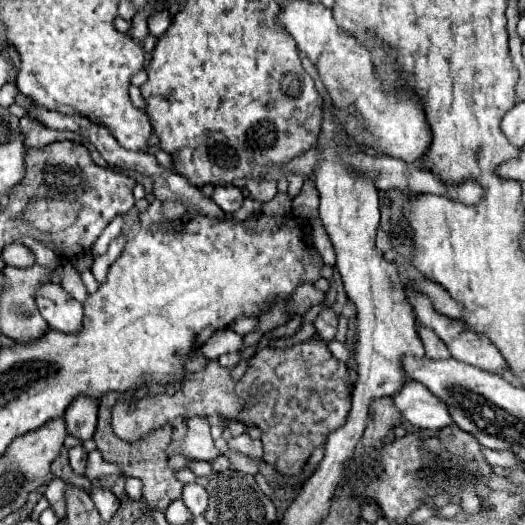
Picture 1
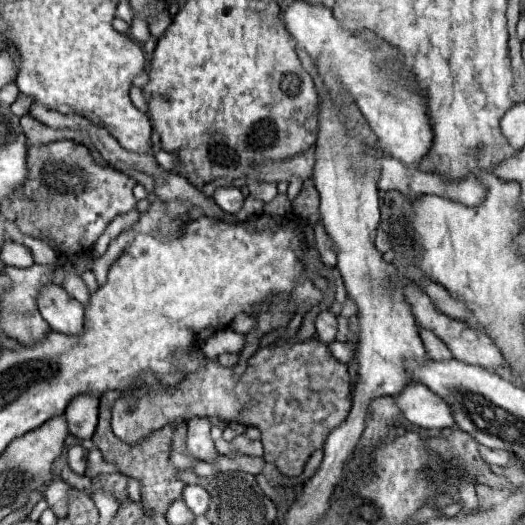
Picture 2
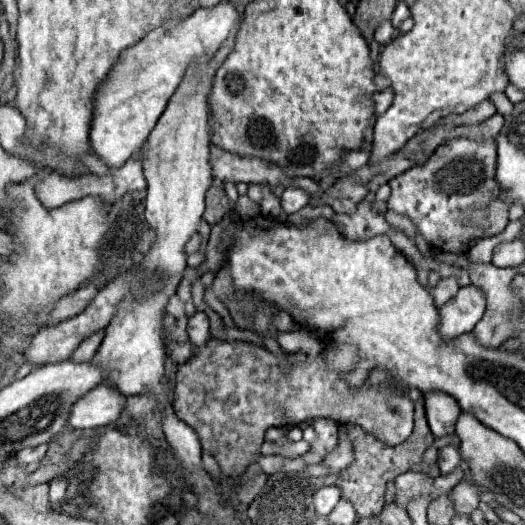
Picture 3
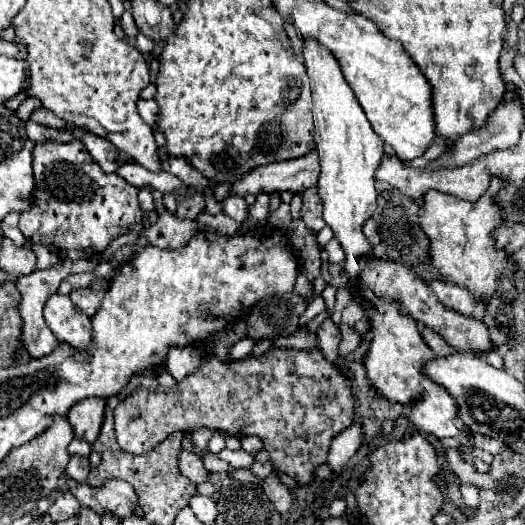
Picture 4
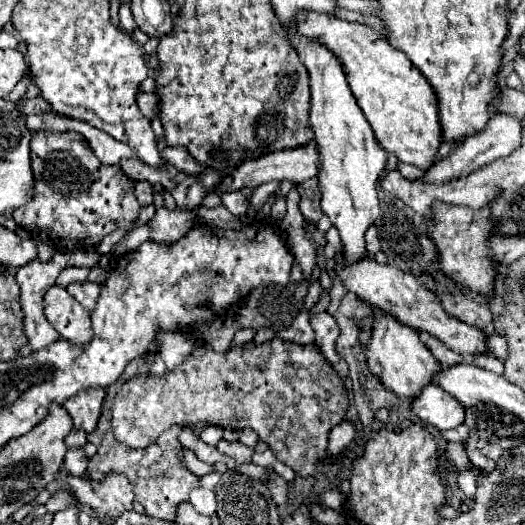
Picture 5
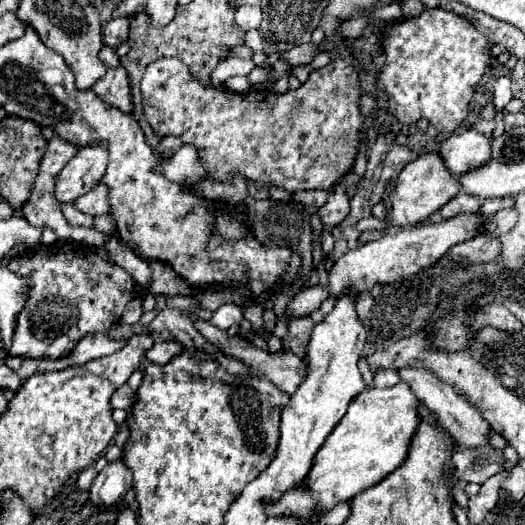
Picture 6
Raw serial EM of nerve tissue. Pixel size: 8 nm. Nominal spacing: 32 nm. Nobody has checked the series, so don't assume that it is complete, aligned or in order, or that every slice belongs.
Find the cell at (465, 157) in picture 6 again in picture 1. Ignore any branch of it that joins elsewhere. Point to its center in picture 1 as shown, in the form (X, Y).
(413, 401)

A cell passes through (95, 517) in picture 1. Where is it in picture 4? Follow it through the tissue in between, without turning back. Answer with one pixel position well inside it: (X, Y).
(87, 518)

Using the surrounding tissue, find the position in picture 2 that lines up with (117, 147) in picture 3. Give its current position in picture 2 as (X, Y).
(407, 147)

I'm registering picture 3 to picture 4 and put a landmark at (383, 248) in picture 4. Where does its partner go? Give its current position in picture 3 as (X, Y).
(138, 256)

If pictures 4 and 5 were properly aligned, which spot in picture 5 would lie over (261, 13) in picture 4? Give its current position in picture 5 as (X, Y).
(258, 5)

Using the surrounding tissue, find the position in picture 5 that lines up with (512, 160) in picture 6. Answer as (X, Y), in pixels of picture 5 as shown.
(491, 408)

